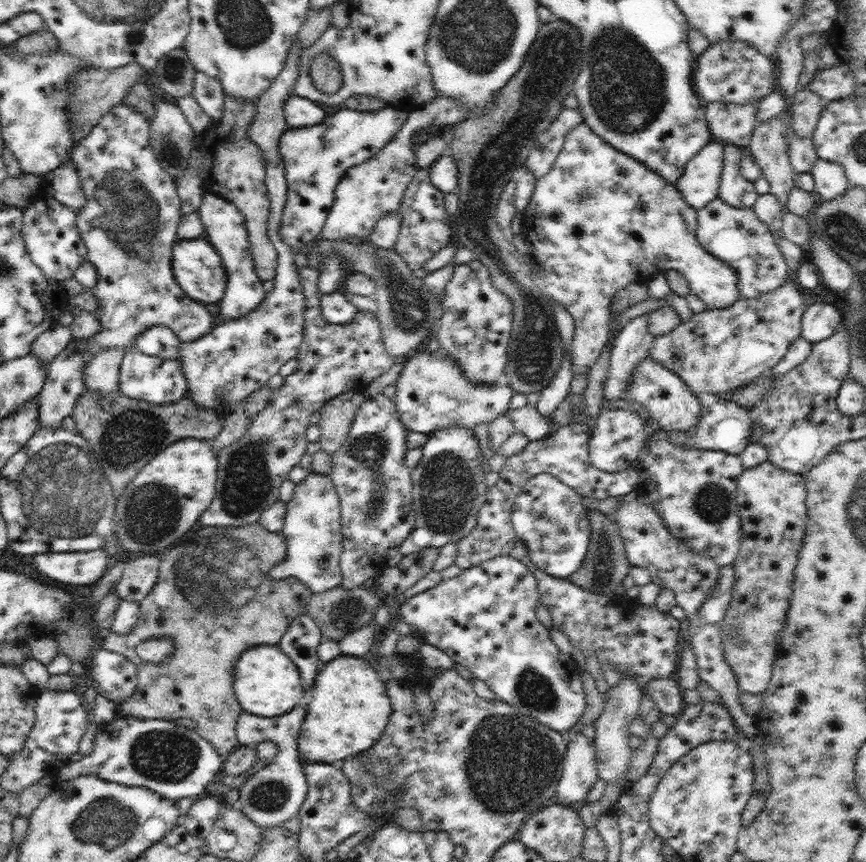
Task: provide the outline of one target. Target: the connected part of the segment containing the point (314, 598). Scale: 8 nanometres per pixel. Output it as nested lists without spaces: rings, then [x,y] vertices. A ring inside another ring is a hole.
[[[341,584],[324,593],[313,593],[307,604],[307,613],[314,619],[320,628],[323,639],[340,641],[346,635],[359,630],[363,626],[373,623],[372,618],[376,609],[386,602],[376,598],[374,594],[364,586],[345,589]]]

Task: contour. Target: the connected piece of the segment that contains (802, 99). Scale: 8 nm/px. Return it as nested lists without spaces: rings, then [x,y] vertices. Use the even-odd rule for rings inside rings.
[[[802,88],[789,101],[791,115],[791,134],[797,137],[812,137],[822,109],[824,99],[810,88]]]

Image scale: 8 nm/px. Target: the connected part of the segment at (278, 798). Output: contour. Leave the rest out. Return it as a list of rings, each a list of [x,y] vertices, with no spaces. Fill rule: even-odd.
[[[242,710],[236,721],[235,733],[240,745],[256,746],[259,742],[271,740],[278,746],[276,758],[264,768],[246,779],[239,790],[237,806],[260,828],[281,825],[298,815],[307,795],[307,780],[304,759],[298,750],[297,736],[304,722],[306,710],[292,710],[279,717],[263,717]]]

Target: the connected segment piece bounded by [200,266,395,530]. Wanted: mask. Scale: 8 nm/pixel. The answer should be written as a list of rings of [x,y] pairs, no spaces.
[[[309,266],[299,269],[304,288],[304,334],[298,349],[298,368],[293,375],[284,377],[284,384],[273,390],[266,408],[249,424],[244,437],[218,454],[218,484],[216,498],[202,514],[202,526],[238,526],[258,522],[260,515],[279,501],[279,489],[289,472],[306,453],[309,442],[306,430],[311,416],[328,404],[332,398],[354,388],[367,388],[378,376],[395,364],[386,352],[377,315],[359,310],[342,325],[330,324],[321,317],[319,270]]]

